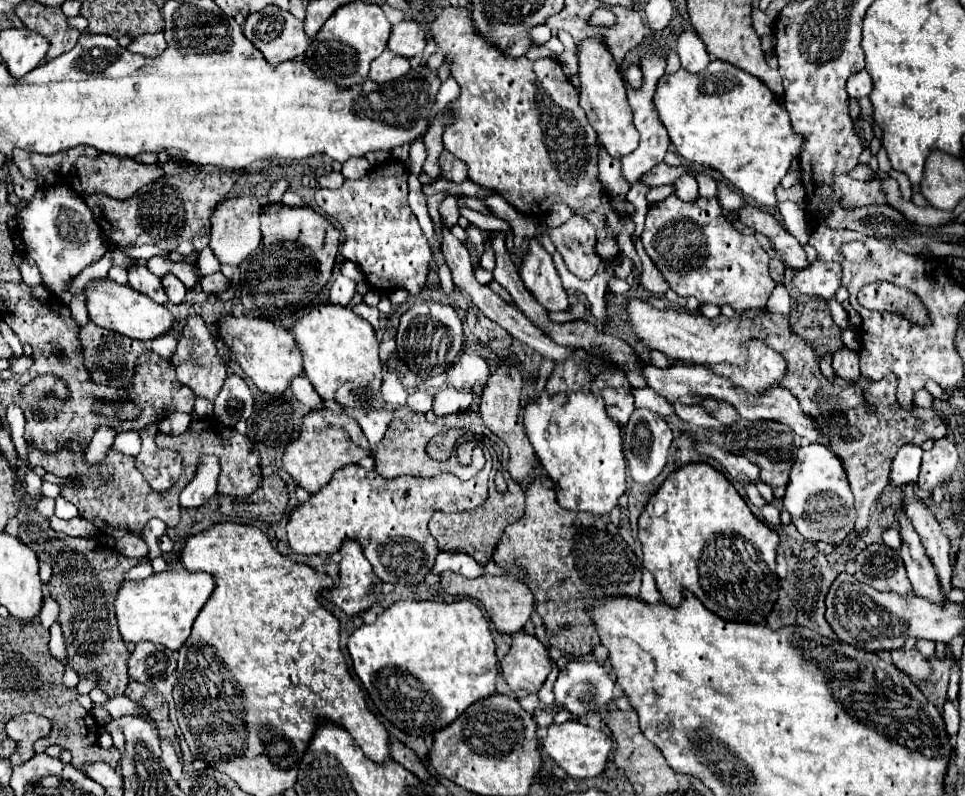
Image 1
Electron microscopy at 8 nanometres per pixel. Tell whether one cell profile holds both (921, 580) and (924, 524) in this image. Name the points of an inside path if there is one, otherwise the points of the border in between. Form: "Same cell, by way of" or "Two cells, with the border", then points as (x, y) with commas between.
Two cells, with the border (905, 513), (914, 526), (916, 533), (920, 536), (920, 541), (926, 555), (930, 558), (931, 564), (934, 566), (942, 593), (946, 598)

